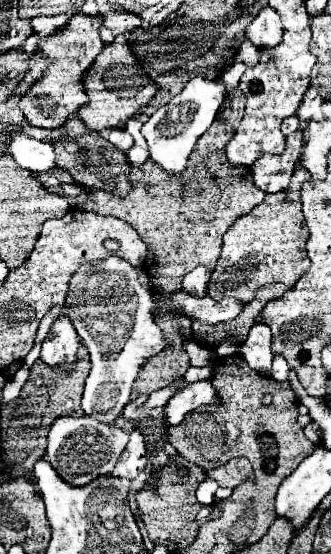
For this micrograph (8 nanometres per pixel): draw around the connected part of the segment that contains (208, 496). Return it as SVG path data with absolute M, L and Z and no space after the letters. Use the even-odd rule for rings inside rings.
M204 480L204 482L198 486L198 490L196 490L196 498L198 498L198 502L210 506L210 504L214 502L214 492L216 492L216 490L218 490L218 484L216 484L216 482L212 482L212 480Z

